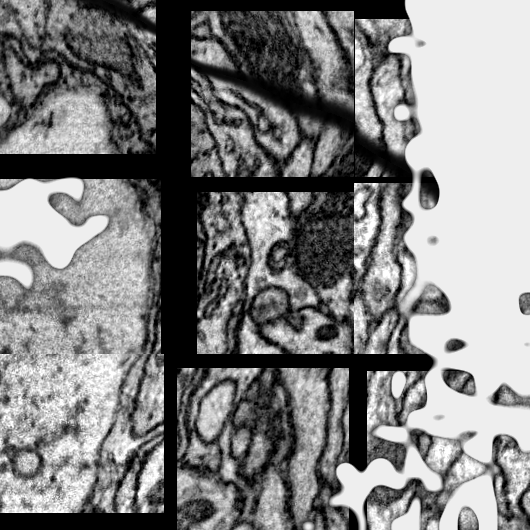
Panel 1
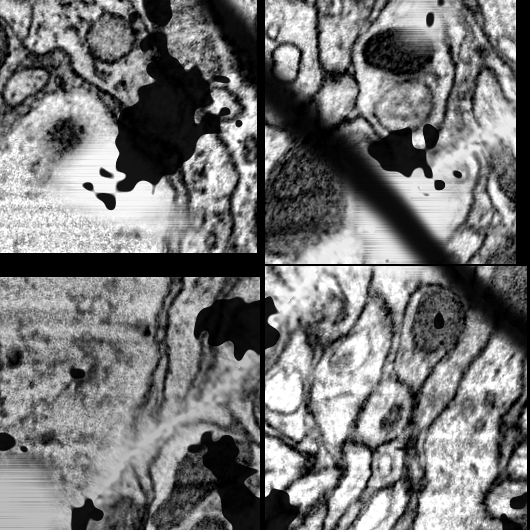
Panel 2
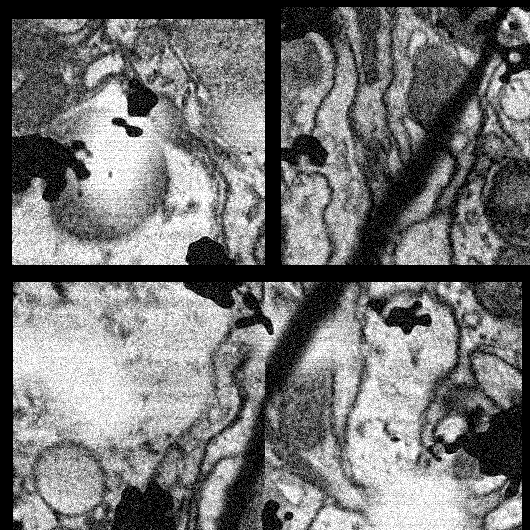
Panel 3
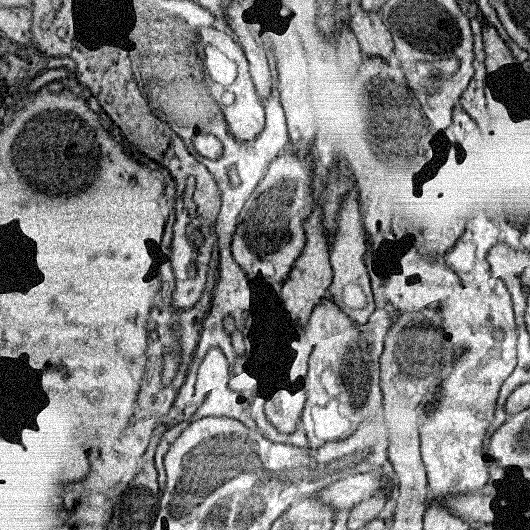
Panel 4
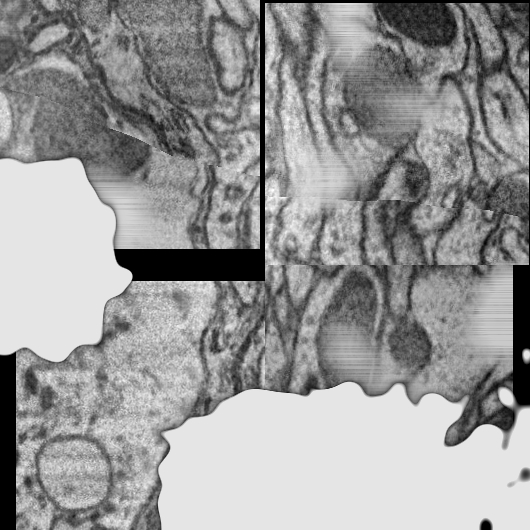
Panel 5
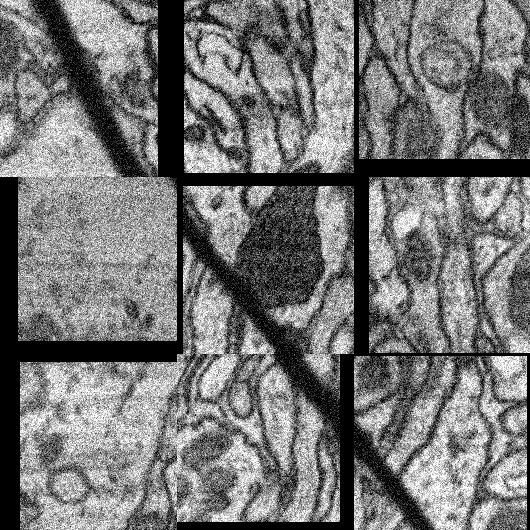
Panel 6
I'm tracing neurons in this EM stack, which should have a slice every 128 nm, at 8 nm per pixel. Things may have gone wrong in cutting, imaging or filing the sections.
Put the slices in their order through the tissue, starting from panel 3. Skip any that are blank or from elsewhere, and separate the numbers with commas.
3, 5, 4, 2, 6, 1

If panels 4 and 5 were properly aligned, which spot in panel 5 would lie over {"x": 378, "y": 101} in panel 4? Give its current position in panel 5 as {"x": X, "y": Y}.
{"x": 373, "y": 95}

